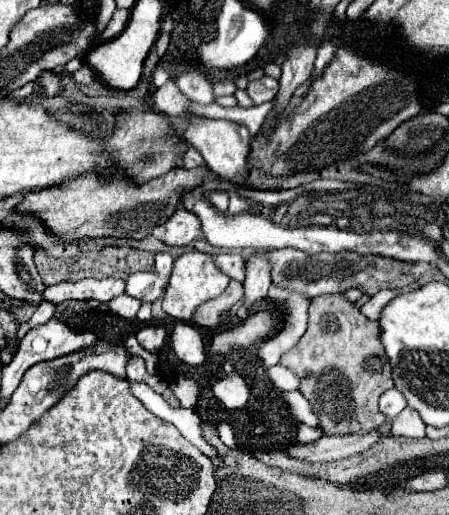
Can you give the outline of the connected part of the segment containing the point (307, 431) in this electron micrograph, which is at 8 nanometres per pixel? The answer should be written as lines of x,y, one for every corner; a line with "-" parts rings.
301,425
301,427
297,429
297,441
303,441
303,439
307,439
307,441
315,441
315,439
319,439
321,435
323,435
323,431
321,431
319,427

